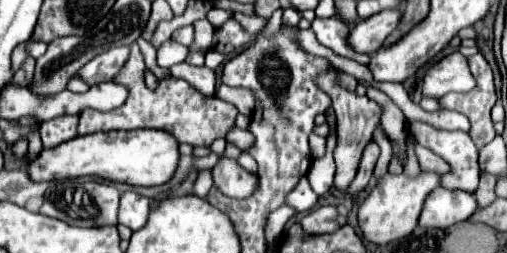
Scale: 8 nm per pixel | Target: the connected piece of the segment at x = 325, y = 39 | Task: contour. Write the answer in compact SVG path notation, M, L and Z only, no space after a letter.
M331 16L331 18L315 18L311 22L311 30L315 32L317 40L323 46L331 48L335 54L345 56L345 58L357 58L357 54L347 44L349 26L343 24L341 20L337 20L335 16Z

